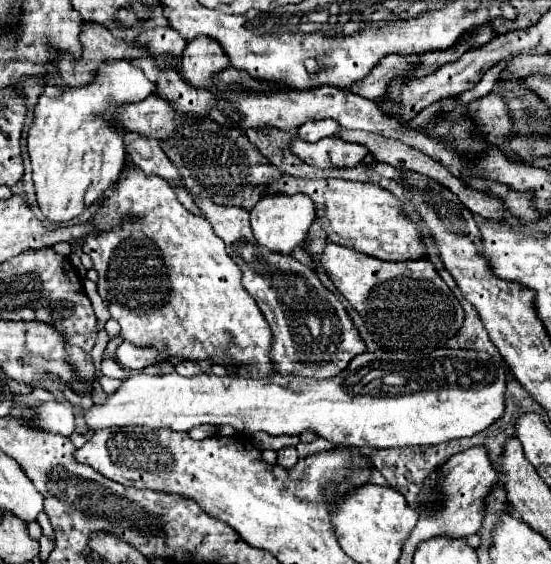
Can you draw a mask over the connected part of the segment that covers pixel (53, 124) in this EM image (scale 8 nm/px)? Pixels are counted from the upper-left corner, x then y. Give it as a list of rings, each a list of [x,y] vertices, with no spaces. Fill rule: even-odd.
[[[129,60],[101,64],[95,80],[83,88],[65,88],[59,92],[55,86],[45,86],[33,112],[27,142],[37,204],[47,220],[73,220],[119,180],[125,166],[123,132],[95,114],[111,106],[141,102],[153,90],[153,82],[137,66],[131,66]]]

